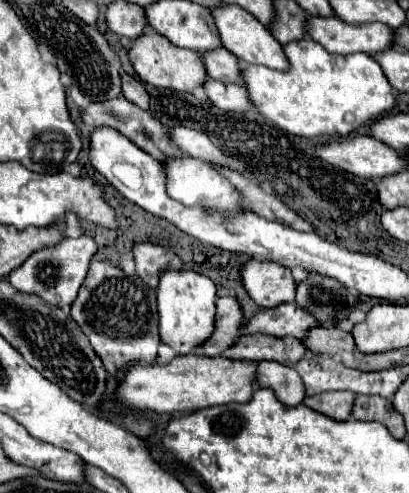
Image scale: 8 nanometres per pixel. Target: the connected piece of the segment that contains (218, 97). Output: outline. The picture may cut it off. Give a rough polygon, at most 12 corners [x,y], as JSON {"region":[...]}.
{"region":[[210,79],[204,85],[210,101],[224,111],[252,109],[244,85]]}

